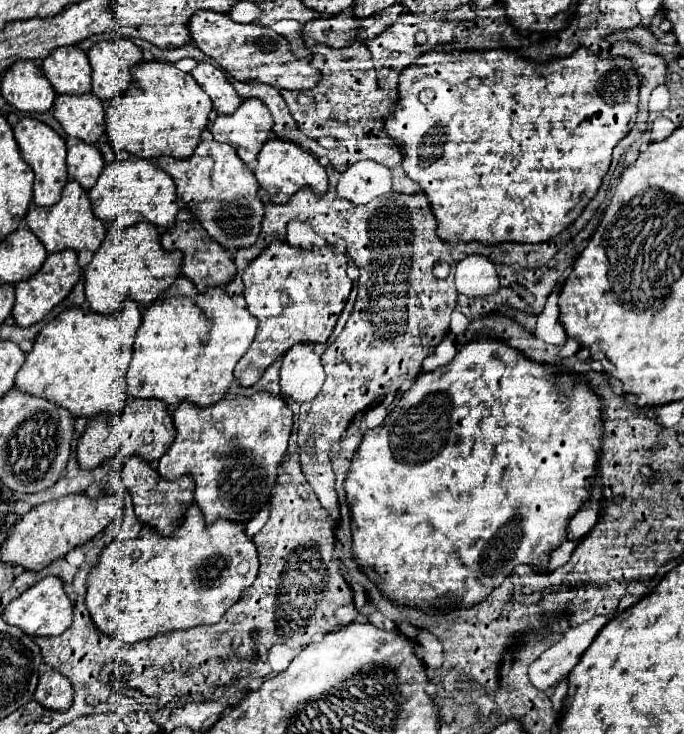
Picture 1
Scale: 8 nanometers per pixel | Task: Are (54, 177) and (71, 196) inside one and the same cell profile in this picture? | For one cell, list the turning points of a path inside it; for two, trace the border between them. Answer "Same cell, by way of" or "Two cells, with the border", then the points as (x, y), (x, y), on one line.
Two cells, with the border (33, 204), (51, 207), (58, 203), (61, 199), (63, 188), (69, 179)

